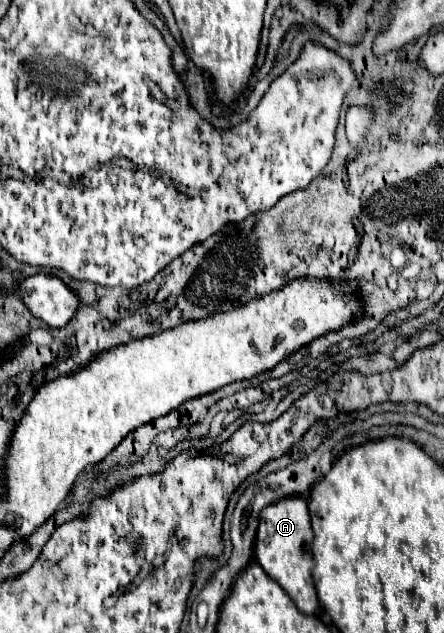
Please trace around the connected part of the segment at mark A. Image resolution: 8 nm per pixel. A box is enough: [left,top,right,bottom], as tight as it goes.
[255,496,319,614]

